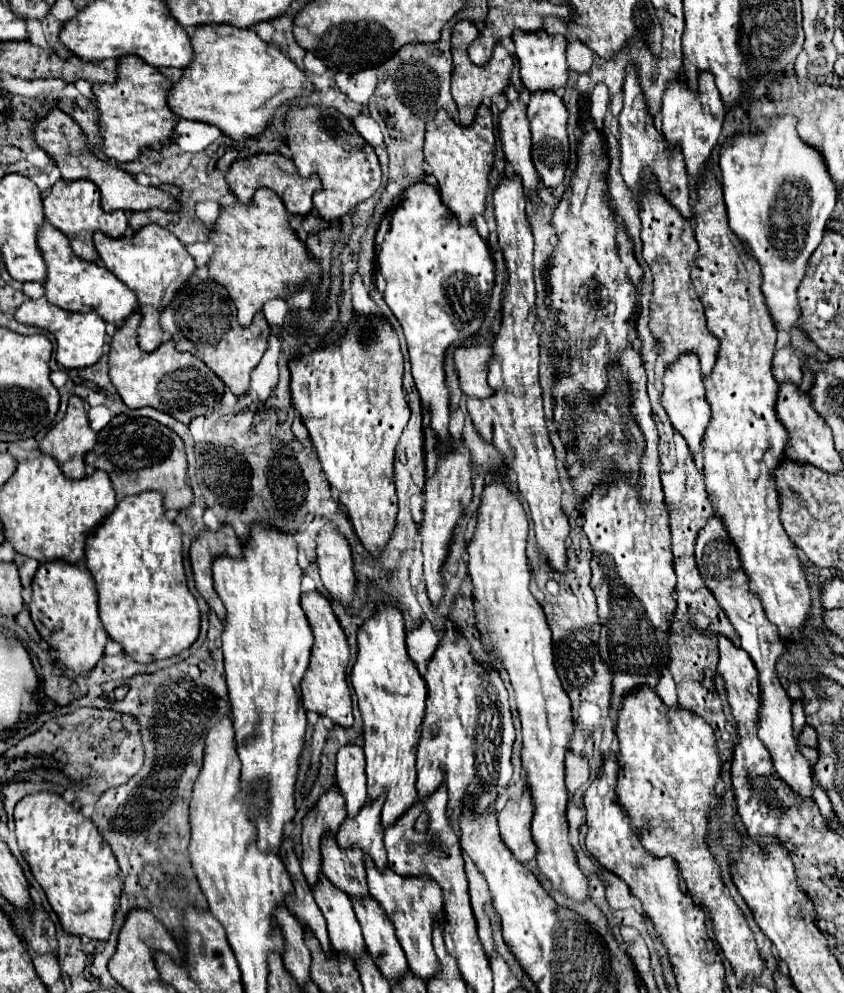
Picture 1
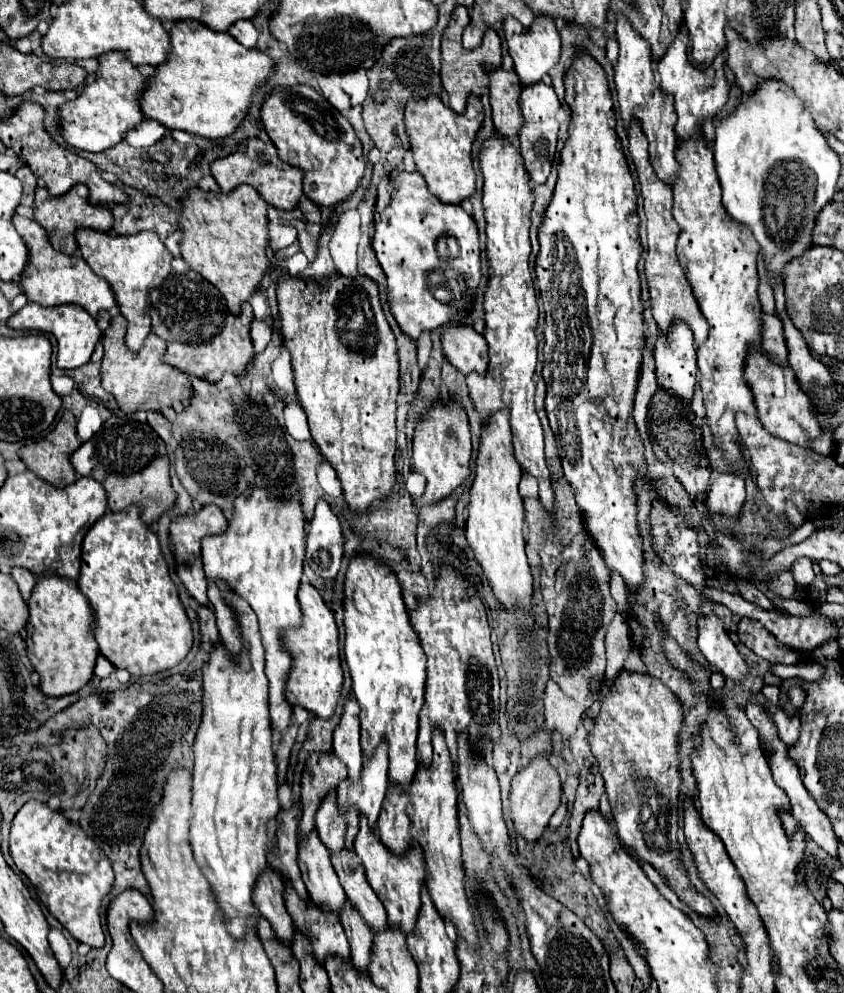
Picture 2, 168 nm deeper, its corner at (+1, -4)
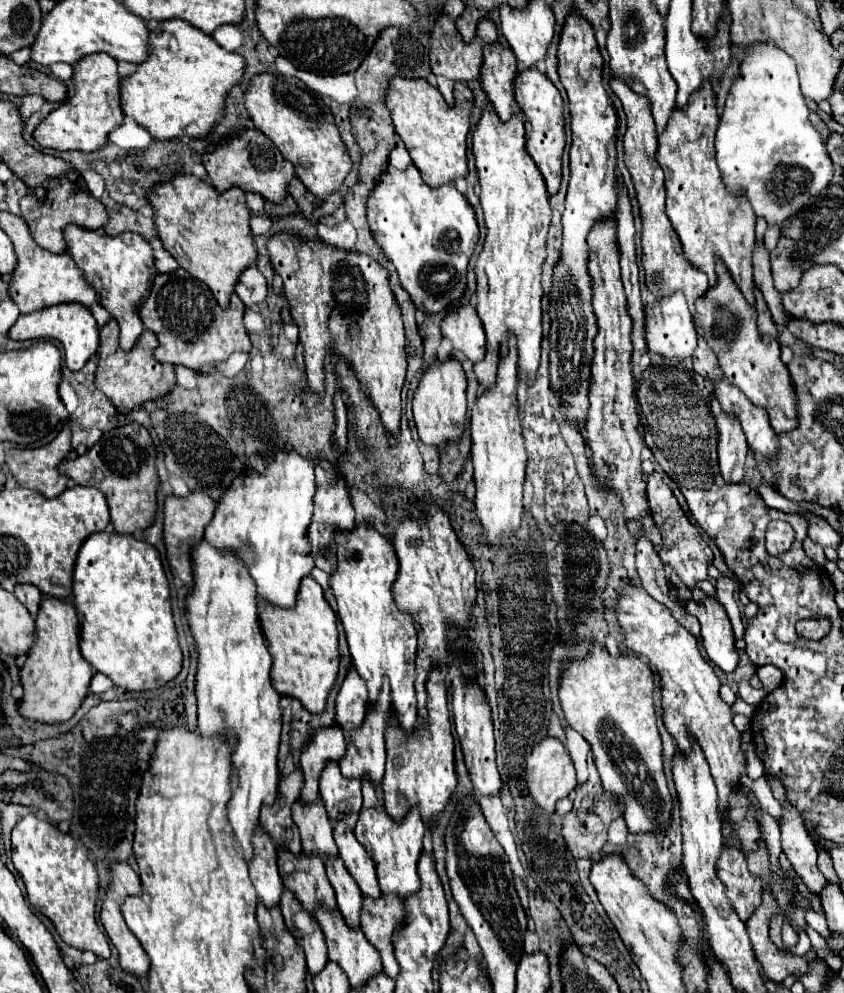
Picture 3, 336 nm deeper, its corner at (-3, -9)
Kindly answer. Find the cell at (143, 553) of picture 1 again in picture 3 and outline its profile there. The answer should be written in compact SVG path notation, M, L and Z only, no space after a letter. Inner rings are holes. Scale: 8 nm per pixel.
M95 533L79 549L73 571L73 605L81 621L81 655L97 673L109 677L115 687L125 691L149 691L165 685L181 671L181 649L169 601L169 583L163 571L161 557L147 541L137 541L131 535Z

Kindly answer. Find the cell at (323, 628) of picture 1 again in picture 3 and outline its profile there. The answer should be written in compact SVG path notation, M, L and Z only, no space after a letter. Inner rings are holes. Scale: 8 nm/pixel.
M307 575L297 593L297 603L291 609L279 609L271 603L259 601L259 621L267 639L267 649L273 657L271 683L281 695L291 695L303 703L311 713L325 709L325 699L333 687L339 671L337 649L337 619L331 605L323 597L321 585Z

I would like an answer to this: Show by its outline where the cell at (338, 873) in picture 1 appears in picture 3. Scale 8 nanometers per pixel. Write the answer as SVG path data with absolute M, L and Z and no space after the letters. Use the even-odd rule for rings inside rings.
M327 761L319 777L319 795L325 801L331 823L345 821L349 827L355 827L361 807L361 781L347 779L341 775L335 761Z

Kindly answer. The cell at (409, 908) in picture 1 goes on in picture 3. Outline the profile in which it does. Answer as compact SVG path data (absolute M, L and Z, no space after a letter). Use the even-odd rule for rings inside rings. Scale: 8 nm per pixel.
M363 779L363 805L359 811L359 821L355 825L355 837L373 857L377 867L379 887L383 893L399 893L401 897L407 897L409 893L419 891L417 859L423 851L423 843L421 843L423 835L425 835L425 823L419 815L419 807L413 807L403 821L395 821L385 811L383 799L379 797L371 779Z

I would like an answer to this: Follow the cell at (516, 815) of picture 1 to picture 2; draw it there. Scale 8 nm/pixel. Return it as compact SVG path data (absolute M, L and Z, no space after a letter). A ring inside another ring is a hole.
M547 756L533 758L525 770L515 774L511 782L511 792L509 792L509 816L515 826L515 832L527 844L535 844L541 838L543 830L547 828L549 818L559 806L559 798L561 798L561 780L555 768L549 764Z

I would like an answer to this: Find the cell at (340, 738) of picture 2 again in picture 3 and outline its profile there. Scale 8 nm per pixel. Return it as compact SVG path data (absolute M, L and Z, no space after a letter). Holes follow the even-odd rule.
M351 667L341 683L341 689L337 693L337 701L335 701L335 721L345 729L351 731L355 729L363 717L365 717L365 709L367 709L367 683L365 679L361 679L361 675Z

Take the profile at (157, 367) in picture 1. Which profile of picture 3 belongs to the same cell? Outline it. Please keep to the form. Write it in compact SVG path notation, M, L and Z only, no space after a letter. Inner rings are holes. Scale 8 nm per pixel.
M113 319L107 325L99 327L101 341L99 341L99 363L95 371L95 385L99 391L103 391L109 397L109 401L115 405L119 413L129 413L133 407L163 397L169 389L173 389L175 373L171 365L153 359L153 349L157 347L153 331L145 329L131 351L123 351L117 345L117 337L119 337L119 327Z

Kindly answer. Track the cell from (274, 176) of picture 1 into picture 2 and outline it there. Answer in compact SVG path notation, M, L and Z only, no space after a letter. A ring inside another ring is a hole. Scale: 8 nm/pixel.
M259 138L245 140L237 148L237 152L233 152L221 160L215 160L211 164L211 174L217 180L217 184L221 186L221 192L229 194L237 186L249 184L255 190L259 190L263 200L267 200L271 206L275 206L279 210L295 210L303 196L303 172L295 166L283 164L277 158L275 146L271 142L263 142Z

